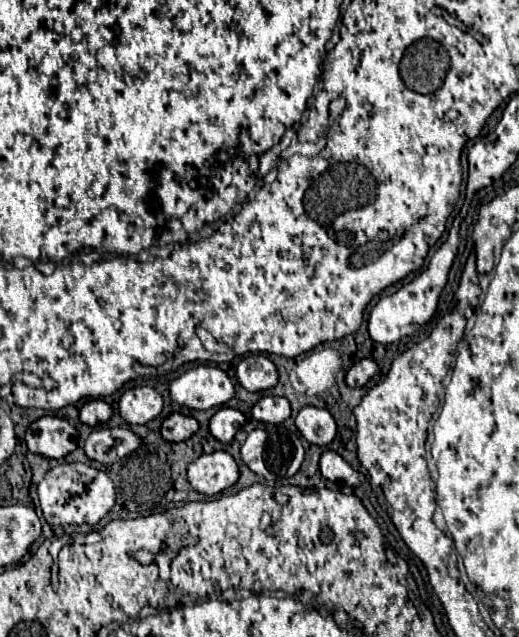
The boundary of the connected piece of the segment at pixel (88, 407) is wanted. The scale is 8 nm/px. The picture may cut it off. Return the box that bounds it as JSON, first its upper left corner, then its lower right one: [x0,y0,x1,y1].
[80,400,112,428]

